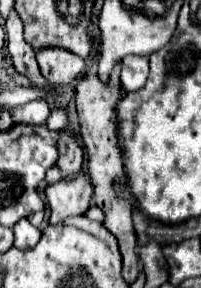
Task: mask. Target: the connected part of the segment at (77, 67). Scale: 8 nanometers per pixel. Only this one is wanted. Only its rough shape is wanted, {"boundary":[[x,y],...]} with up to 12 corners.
{"boundary":[[54,46],[38,48],[40,72],[52,86],[84,74],[80,56]]}

